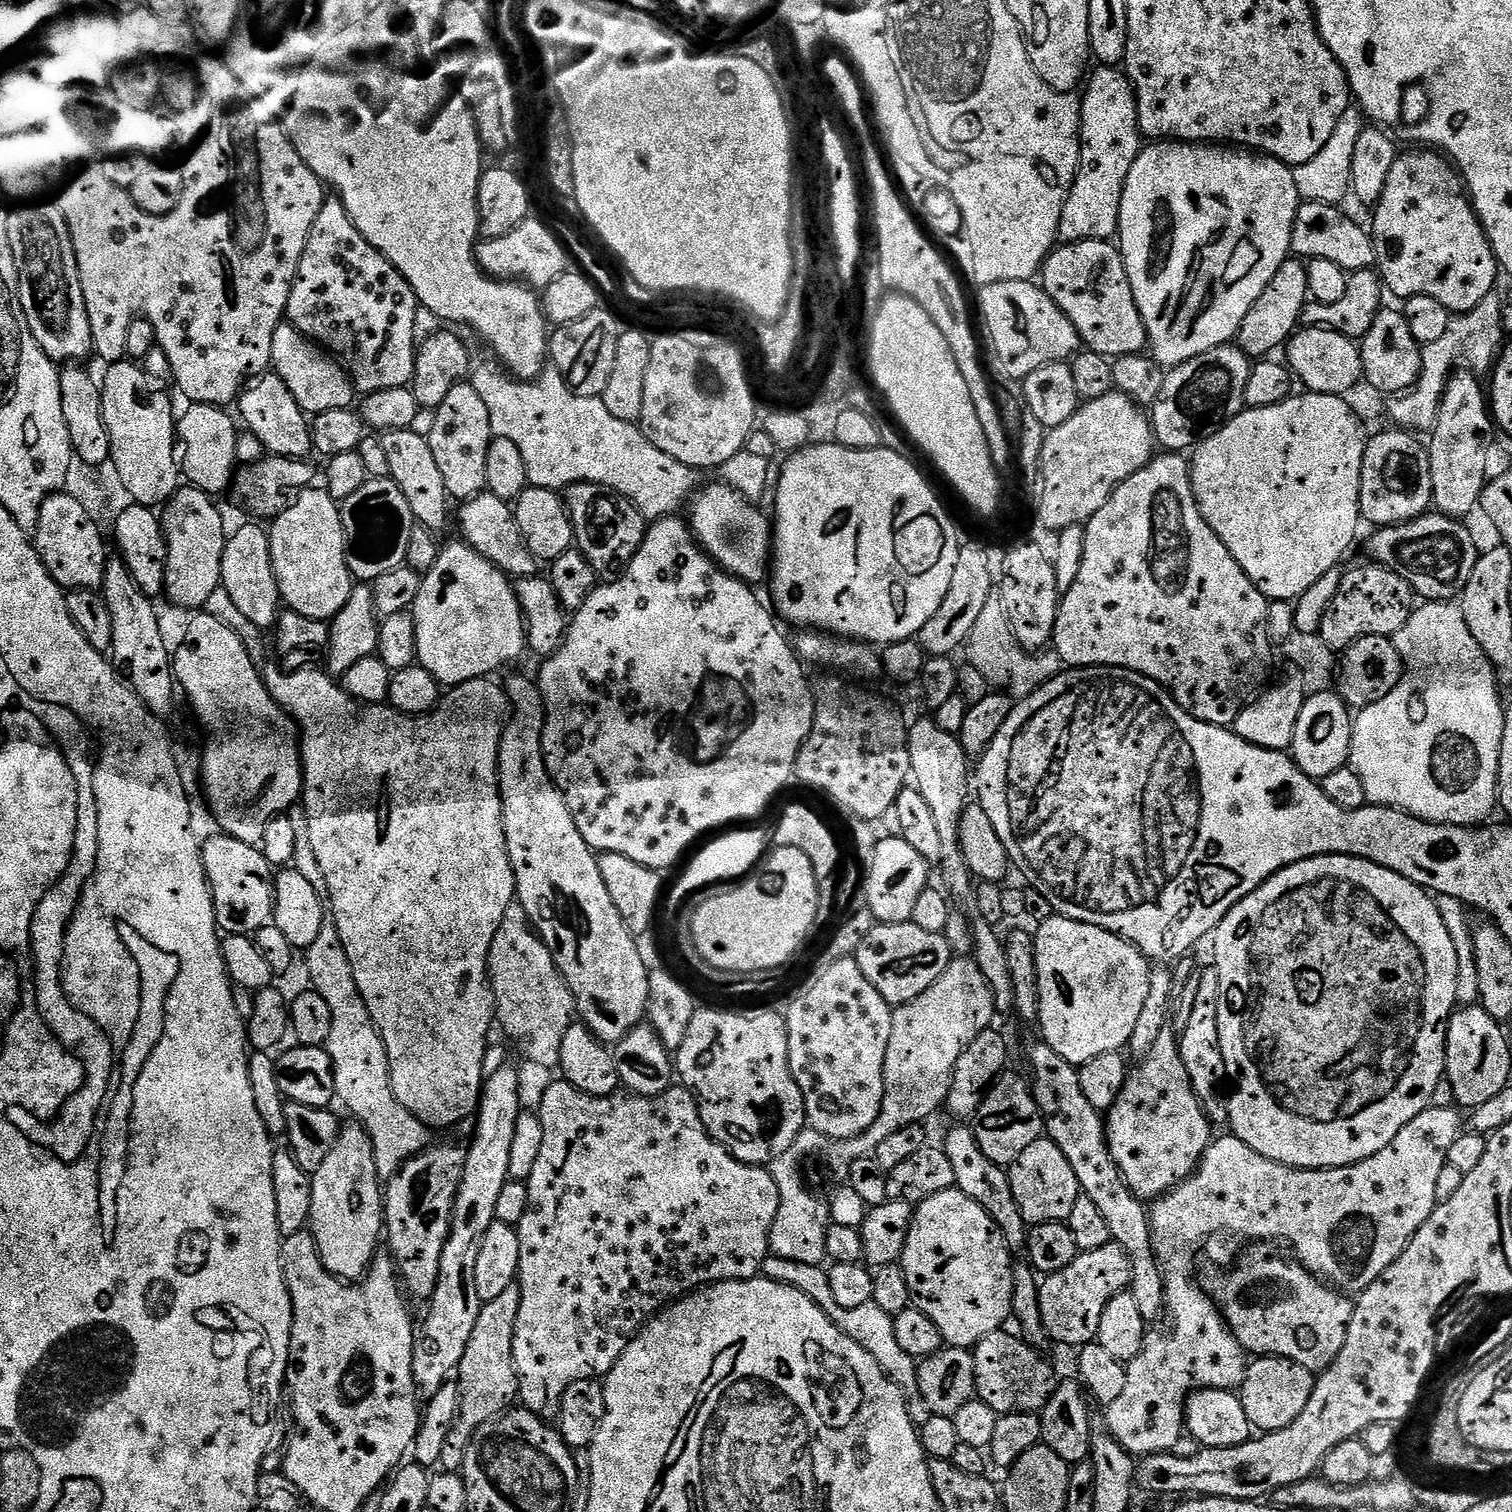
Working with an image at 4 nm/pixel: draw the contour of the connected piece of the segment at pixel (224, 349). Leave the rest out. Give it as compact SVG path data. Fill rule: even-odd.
M223 59L202 61L197 68L194 68L194 75L200 85L200 97L194 112L198 120L200 115L199 123L202 125L202 131L186 160L188 168L186 167L184 200L169 216L146 214L134 202L131 191L114 186L114 182L106 178L103 167L100 166L82 169L65 186L64 193L61 194L60 200L58 199L58 207L60 213L66 218L66 226L74 242L74 254L78 262L86 314L90 318L93 353L97 357L100 355L105 365L121 363L126 356L126 334L130 334L130 326L141 318L149 320L156 331L158 347L166 354L166 358L170 358L172 380L184 391L185 401L193 404L232 406L239 401L249 381L263 377L272 368L274 330L278 330L278 326L285 319L292 286L296 283L296 277L300 275L300 260L304 257L312 227L321 208L324 207L326 188L322 181L308 169L306 162L302 162L298 150L294 150L279 120L270 114L270 110L266 110L266 106L259 98L250 94L250 90L246 90L246 86L242 86L242 82L238 82L238 78L234 78L234 74Z

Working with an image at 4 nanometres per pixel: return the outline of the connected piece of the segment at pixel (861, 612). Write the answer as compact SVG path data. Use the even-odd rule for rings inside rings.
M817 442L809 443L807 448L799 448L797 452L791 453L787 457L788 460L784 464L784 469L780 472L780 481L776 484L776 516L774 515L774 555L770 561L770 585L772 584L772 600L771 603L776 603L775 611L779 613L781 617L785 616L792 624L797 624L795 627L800 630L815 630L825 633L837 638L843 638L853 642L863 642L869 646L887 646L898 642L899 640L911 640L919 637L922 626L926 626L926 622L930 622L930 618L934 618L935 612L938 610L938 606L942 606L942 598L946 598L946 594L950 590L950 578L954 578L954 565L958 563L958 550L962 543L962 537L956 533L956 524L952 521L950 513L944 509L942 501L936 497L934 489L928 485L928 480L903 456L900 452L891 452L887 446L881 446L878 448L871 448L870 450L850 450L846 446L837 444L835 442L827 442L828 444L816 444Z

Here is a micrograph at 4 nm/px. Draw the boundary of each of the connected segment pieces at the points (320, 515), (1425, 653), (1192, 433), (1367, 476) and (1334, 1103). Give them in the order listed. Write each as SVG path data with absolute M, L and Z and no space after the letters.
M323 487L305 488L300 497L280 516L271 521L272 569L278 582L280 599L291 611L306 618L331 621L346 606L354 587L354 577L348 568L348 539L344 533L340 504Z
M1459 603L1421 605L1413 607L1406 626L1394 637L1400 661L1404 663L1404 675L1398 686L1382 702L1374 702L1355 713L1348 764L1362 778L1369 805L1397 808L1429 824L1480 826L1498 808L1506 705L1500 701L1501 689L1494 666L1482 654L1482 646L1474 642Z
M1235 343L1218 346L1200 356L1167 369L1162 390L1150 405L1150 423L1155 443L1165 453L1184 454L1203 442L1206 434L1233 420L1245 411L1246 382L1253 361Z
M1408 430L1380 432L1364 445L1362 482L1360 483L1360 514L1377 529L1405 524L1425 515L1433 507L1432 479L1428 449L1415 440Z
M1315 856L1297 864L1291 864L1289 868L1283 868L1280 872L1275 872L1262 886L1258 886L1249 896L1239 900L1228 911L1224 921L1216 927L1215 940L1216 960L1214 960L1214 967L1218 970L1218 1042L1222 1046L1222 1058L1226 1062L1230 1081L1228 1124L1231 1135L1246 1142L1246 1146L1250 1146L1250 1150L1258 1150L1258 1154L1291 1168L1345 1168L1378 1154L1378 1150L1382 1150L1382 1146L1390 1146L1390 1142L1394 1142L1394 1138L1398 1138L1398 1130L1402 1130L1402 1126L1410 1126L1410 1122L1414 1122L1414 1118L1418 1118L1418 1114L1433 1107L1434 1090L1438 1090L1441 1080L1446 1076L1444 1059L1446 1058L1448 1020L1452 1017L1458 1004L1456 999L1458 954L1454 950L1454 942L1450 942L1450 930L1446 930L1446 922L1442 922L1439 903L1425 889L1406 878L1402 878L1402 874L1398 874L1394 870L1383 868L1357 856Z

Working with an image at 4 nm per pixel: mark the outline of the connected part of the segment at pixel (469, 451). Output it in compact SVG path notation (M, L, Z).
M461 382L454 386L454 390L450 390L450 394L446 396L446 402L442 402L442 406L434 409L434 416L436 416L436 421L433 422L432 429L427 430L426 437L430 449L433 451L434 459L438 462L439 471L442 473L449 497L456 502L473 500L488 486L484 473L486 454L494 439L490 426L490 410L486 410L486 402L482 402L482 397L478 395L478 390L474 390L472 383Z

